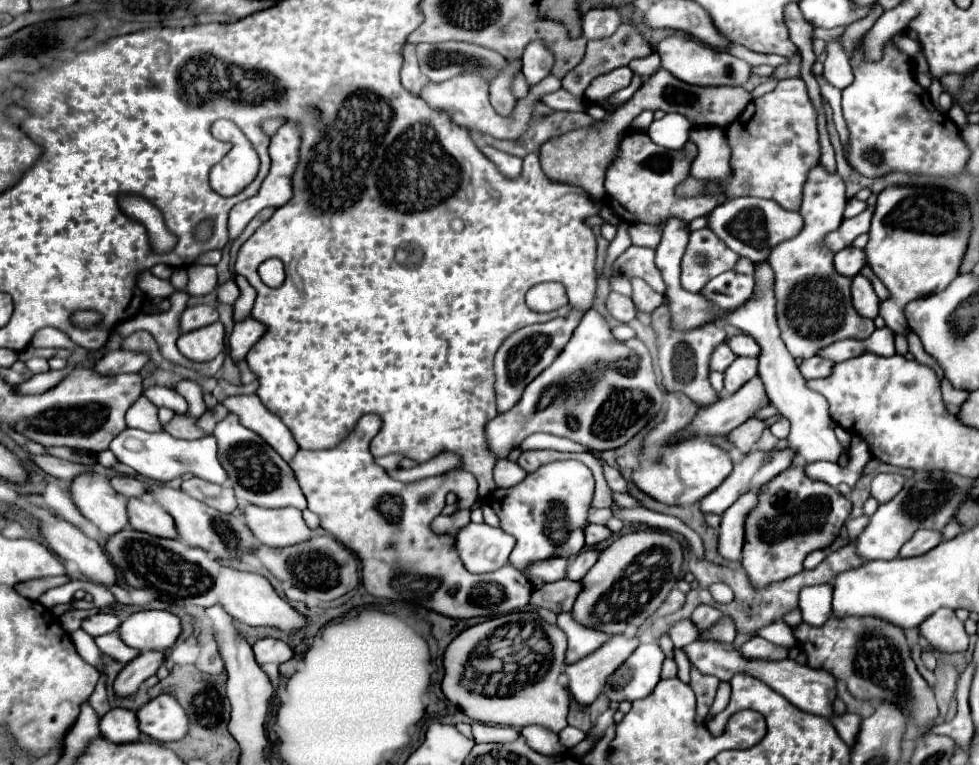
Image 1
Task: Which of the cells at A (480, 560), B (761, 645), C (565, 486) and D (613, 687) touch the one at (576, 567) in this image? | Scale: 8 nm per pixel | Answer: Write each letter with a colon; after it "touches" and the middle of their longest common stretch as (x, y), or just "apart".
A: apart
B: apart
C: touches (577, 553)
D: apart

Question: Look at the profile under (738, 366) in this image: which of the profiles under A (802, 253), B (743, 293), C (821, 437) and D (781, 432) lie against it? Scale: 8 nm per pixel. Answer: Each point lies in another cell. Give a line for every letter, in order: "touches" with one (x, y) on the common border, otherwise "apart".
A: apart
B: apart
C: touches (758, 366)
D: apart

